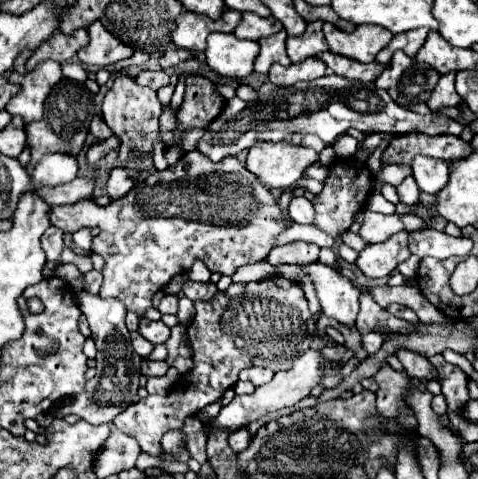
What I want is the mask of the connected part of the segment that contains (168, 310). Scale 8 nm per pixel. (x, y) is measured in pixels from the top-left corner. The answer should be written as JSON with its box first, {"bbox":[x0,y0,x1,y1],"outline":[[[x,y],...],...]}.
{"bbox":[159,294,179,314],"outline":[[[165,294],[161,304],[159,304],[159,312],[161,314],[177,314],[177,302],[179,298],[173,296],[173,294]]]}

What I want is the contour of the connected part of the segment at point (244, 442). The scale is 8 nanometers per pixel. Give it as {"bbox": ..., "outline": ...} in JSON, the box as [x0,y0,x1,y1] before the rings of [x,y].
{"bbox":[227,428,251,452],"outline":[[[241,428],[241,430],[237,430],[235,434],[231,434],[227,442],[229,442],[229,446],[231,446],[235,452],[241,452],[241,450],[245,450],[245,448],[249,446],[249,442],[251,442],[251,432],[245,430],[245,428]]]}

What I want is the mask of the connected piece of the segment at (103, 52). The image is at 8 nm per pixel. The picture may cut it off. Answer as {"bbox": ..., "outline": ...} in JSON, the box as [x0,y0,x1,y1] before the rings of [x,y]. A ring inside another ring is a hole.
{"bbox":[77,22,133,66],"outline":[[[93,22],[89,28],[89,44],[77,52],[77,58],[85,66],[109,66],[119,60],[125,60],[133,54],[133,48],[119,42],[113,34],[109,34],[101,22]]]}

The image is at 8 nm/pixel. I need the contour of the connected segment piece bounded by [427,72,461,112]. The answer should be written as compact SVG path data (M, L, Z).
M447 72L447 74L441 76L441 80L437 82L437 88L431 92L431 98L427 100L427 106L433 112L437 112L441 108L459 106L459 104L461 104L461 98L455 92L455 74Z

